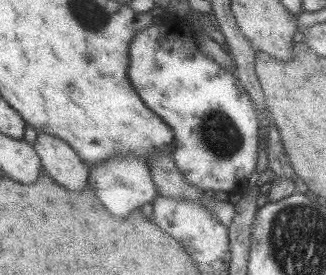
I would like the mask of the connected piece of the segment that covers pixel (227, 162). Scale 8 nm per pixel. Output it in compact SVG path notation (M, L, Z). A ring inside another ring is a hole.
M157 20L155 24L147 26L143 32L137 32L137 35L133 38L133 43L129 44L129 80L132 81L133 87L137 89L137 93L140 94L144 104L147 105L157 116L161 117L165 123L167 123L173 133L175 133L175 140L171 142L169 146L169 155L175 161L177 168L185 175L185 179L189 183L195 184L199 189L214 190L214 192L223 190L229 194L241 192L249 184L249 178L253 172L255 172L257 166L257 156L260 144L260 124L259 117L257 117L257 107L253 103L252 98L249 97L247 89L243 87L241 81L238 81L238 77L227 71L227 69L221 67L221 65L212 58L209 58L196 44L191 40L189 42L189 36L181 36L179 30L169 30L161 23L161 20Z

